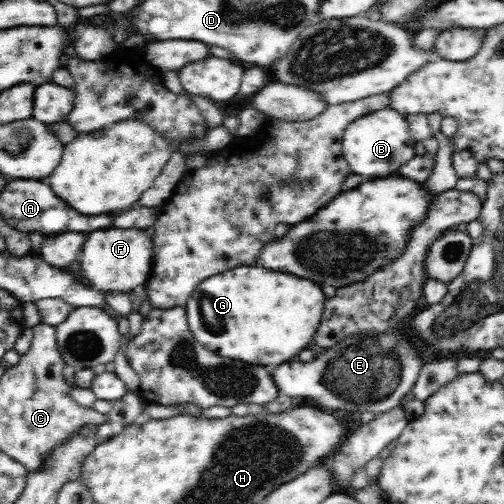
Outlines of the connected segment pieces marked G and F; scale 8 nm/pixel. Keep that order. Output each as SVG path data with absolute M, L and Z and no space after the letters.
M242 266L222 272L203 280L191 296L185 309L190 332L202 346L218 356L242 360L254 366L278 366L290 361L292 356L312 342L313 334L319 327L327 296L322 287L311 280L292 274L276 274L262 268Z
M104 228L90 232L79 254L80 272L95 291L113 290L130 293L146 283L152 272L152 239L145 229Z

